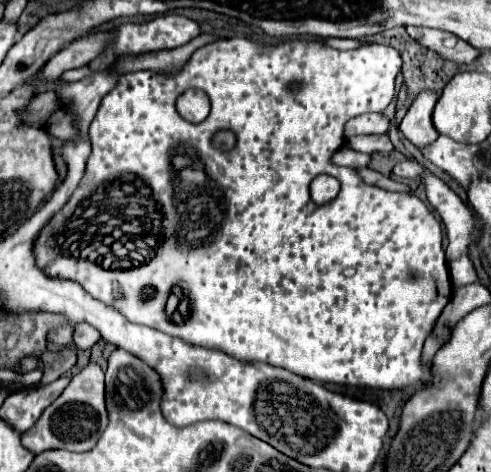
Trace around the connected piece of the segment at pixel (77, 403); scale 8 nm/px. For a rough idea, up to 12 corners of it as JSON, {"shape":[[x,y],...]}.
{"shape":[[90,362],[22,444],[88,452],[108,424],[104,372]]}

